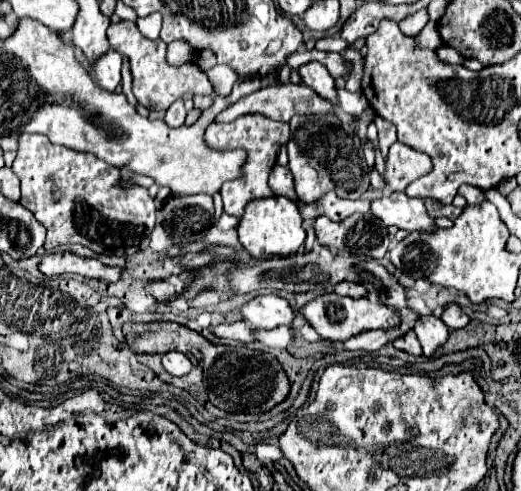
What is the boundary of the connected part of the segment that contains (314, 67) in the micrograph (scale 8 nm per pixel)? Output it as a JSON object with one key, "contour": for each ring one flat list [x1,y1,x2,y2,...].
{"contour":[[311,61,311,63,301,65,297,71,299,71,301,81,303,81,305,85,309,85,309,87,315,89,321,97,327,97,329,101,333,101,333,105,337,105,335,81,333,81,333,77,329,75,329,71,327,71,321,63]]}

